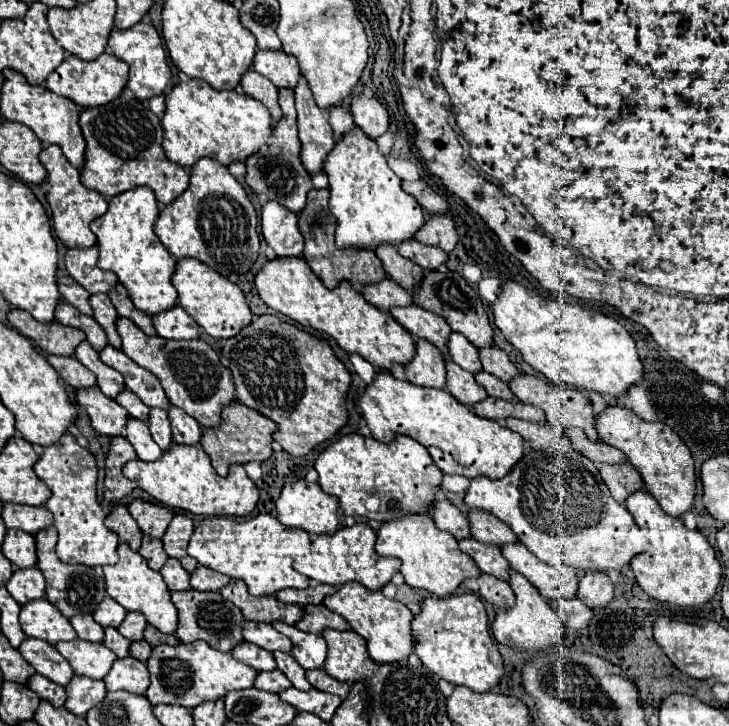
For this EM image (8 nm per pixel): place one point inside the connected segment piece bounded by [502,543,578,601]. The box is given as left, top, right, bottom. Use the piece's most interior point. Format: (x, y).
(555, 583)

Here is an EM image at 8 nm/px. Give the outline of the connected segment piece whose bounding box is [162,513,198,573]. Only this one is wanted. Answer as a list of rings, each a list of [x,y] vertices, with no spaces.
[[[178,513],[174,515],[174,519],[170,521],[168,525],[168,531],[164,533],[162,537],[162,543],[164,543],[164,549],[168,553],[168,557],[174,557],[182,563],[182,567],[192,573],[196,567],[198,567],[198,561],[192,559],[188,553],[186,553],[186,547],[188,547],[188,541],[194,533],[194,523],[190,517],[186,517],[184,513]]]

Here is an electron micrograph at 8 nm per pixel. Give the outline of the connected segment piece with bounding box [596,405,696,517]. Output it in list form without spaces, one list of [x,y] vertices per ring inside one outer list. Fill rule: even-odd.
[[[616,405],[596,415],[596,431],[604,443],[626,453],[628,461],[642,475],[648,493],[658,501],[658,505],[668,515],[680,517],[682,513],[694,507],[694,495],[696,495],[694,461],[684,441],[668,425],[642,421],[634,411]]]

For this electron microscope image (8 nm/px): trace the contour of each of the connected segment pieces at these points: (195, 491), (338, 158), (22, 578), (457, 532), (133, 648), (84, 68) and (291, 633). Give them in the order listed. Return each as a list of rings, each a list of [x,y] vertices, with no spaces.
[[[172,445],[158,461],[128,461],[124,465],[124,475],[132,479],[150,497],[160,501],[170,509],[182,509],[204,517],[246,517],[256,509],[258,489],[246,475],[242,465],[232,465],[228,477],[220,477],[210,463],[210,457],[202,447],[182,447]]]
[[[358,127],[336,143],[326,159],[324,171],[330,179],[330,211],[338,219],[338,249],[376,249],[382,243],[398,247],[398,243],[412,239],[426,223],[424,209],[402,189],[402,181],[388,167],[376,141],[366,137]]]
[[[36,567],[18,569],[6,583],[6,589],[16,599],[18,605],[24,605],[34,599],[42,599],[44,597],[44,575]]]
[[[444,497],[434,503],[432,519],[438,529],[452,533],[458,541],[470,537],[470,523],[468,523],[466,515],[462,515],[462,511],[458,507],[450,505]]]
[[[142,639],[142,641],[134,641],[132,645],[130,645],[130,655],[134,657],[134,659],[140,659],[140,661],[148,661],[148,657],[150,657],[150,651],[152,651],[152,647]]]
[[[102,53],[94,61],[82,61],[78,57],[68,55],[60,63],[60,67],[48,75],[48,79],[44,81],[44,87],[56,95],[64,95],[72,99],[82,109],[88,109],[88,107],[102,107],[104,103],[118,99],[118,95],[126,87],[126,81],[128,81],[128,67],[112,53]]]
[[[282,621],[272,623],[276,631],[292,639],[292,657],[304,667],[304,669],[322,669],[324,659],[326,659],[326,641],[320,635],[310,635],[304,633],[292,625],[286,625]]]

